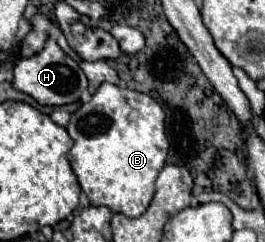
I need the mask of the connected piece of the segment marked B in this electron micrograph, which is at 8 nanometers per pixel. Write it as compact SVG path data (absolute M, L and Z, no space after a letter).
M102 83L98 91L92 95L92 99L88 103L82 103L78 111L72 113L72 119L66 127L68 135L74 141L68 153L68 161L90 205L94 207L104 205L112 213L122 213L126 217L138 217L148 209L154 197L154 181L160 169L164 167L164 161L168 155L164 117L166 115L162 107L152 97L132 89L120 89L112 83Z

